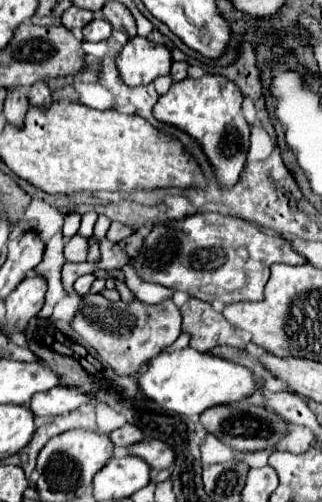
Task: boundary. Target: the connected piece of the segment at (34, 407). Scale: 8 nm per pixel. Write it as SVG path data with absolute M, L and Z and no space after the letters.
M56 385L48 391L36 393L30 401L30 411L34 415L64 415L78 409L86 401L88 397L82 391L76 391L74 387Z

